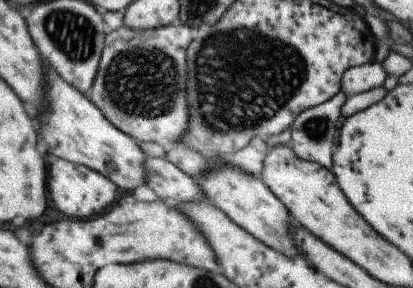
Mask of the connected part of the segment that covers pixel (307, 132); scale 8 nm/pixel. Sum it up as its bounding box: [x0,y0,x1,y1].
[287,91,347,170]

